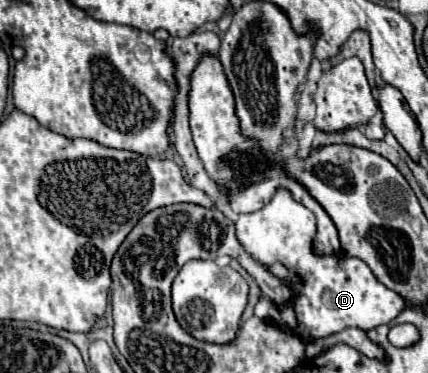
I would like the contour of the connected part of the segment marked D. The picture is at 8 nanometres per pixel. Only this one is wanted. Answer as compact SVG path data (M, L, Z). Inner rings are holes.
M276 189L272 201L266 205L266 209L248 213L248 215L240 215L236 221L236 239L240 241L240 245L246 249L246 253L258 261L260 265L264 265L268 269L268 273L272 273L274 277L278 277L280 281L284 281L292 293L294 299L290 303L290 307L276 307L276 303L272 303L268 297L260 297L258 303L254 305L254 315L262 317L262 319L274 319L280 327L290 327L290 331L294 331L296 335L300 335L300 339L304 341L304 327L306 327L306 339L318 339L318 337L328 337L332 333L338 333L346 327L358 327L364 331L370 331L378 325L390 323L406 305L406 301L402 301L402 297L398 297L398 293L390 291L388 287L384 287L370 271L370 267L350 255L316 255L312 251L312 239L316 235L316 219L314 213L306 207L302 207L298 201L292 199L288 189Z

